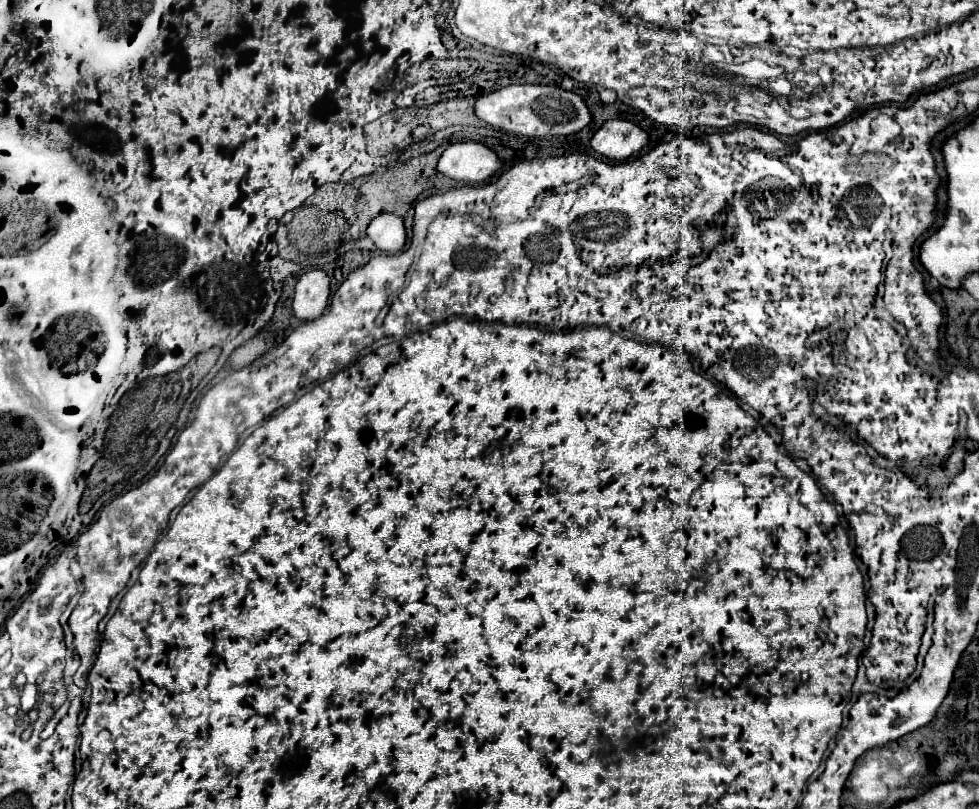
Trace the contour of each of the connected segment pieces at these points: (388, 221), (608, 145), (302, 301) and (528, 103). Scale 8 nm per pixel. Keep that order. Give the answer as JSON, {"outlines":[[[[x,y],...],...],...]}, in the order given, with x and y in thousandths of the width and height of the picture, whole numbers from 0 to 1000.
{"outlines":[[[[390,262],[384,269],[380,269],[374,289],[384,302],[386,309],[396,311],[396,314],[409,311],[415,302],[415,284],[413,284],[411,269],[402,265]]],[[[641,148],[617,151],[603,173],[603,180],[611,190],[631,200],[654,188],[660,178],[662,178],[662,166]]],[[[317,331],[304,341],[298,383],[306,396],[325,393],[337,366],[337,346],[327,331]]],[[[523,104],[490,119],[484,129],[484,138],[490,148],[505,158],[541,171],[580,168],[594,161],[603,151],[603,138],[597,124],[570,105]]]]}

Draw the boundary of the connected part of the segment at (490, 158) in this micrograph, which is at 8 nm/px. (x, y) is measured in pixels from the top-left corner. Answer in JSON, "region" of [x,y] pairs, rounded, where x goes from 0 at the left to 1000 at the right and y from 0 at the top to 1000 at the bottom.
{"region":[[[464,176],[451,188],[447,198],[447,213],[462,222],[482,227],[498,222],[507,210],[507,190],[488,176]]]}

